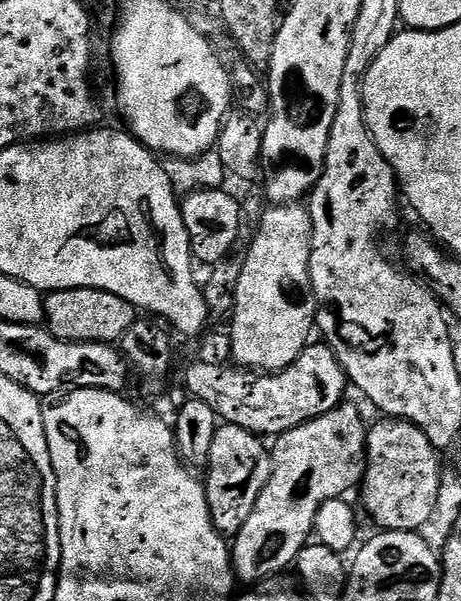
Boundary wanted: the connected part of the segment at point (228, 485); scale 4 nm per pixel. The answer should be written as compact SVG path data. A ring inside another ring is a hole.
M223 425L216 430L205 468L205 486L209 513L215 530L224 537L233 537L249 521L257 497L271 476L271 452L260 436L240 427Z

